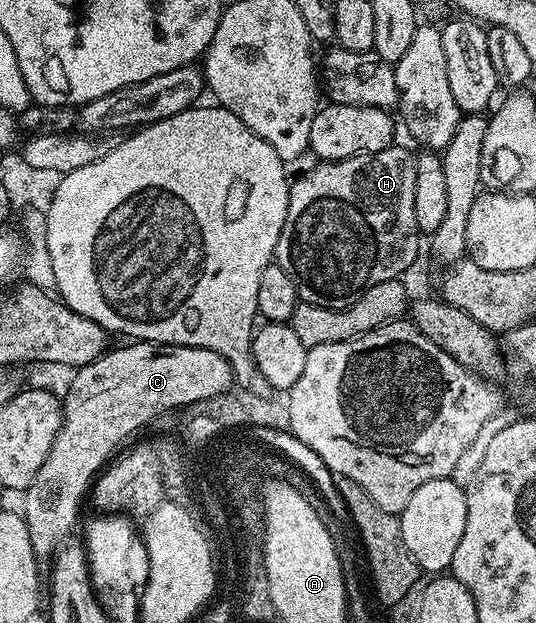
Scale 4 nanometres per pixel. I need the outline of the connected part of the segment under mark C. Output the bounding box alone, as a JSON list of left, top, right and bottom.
[19,340,235,560]

